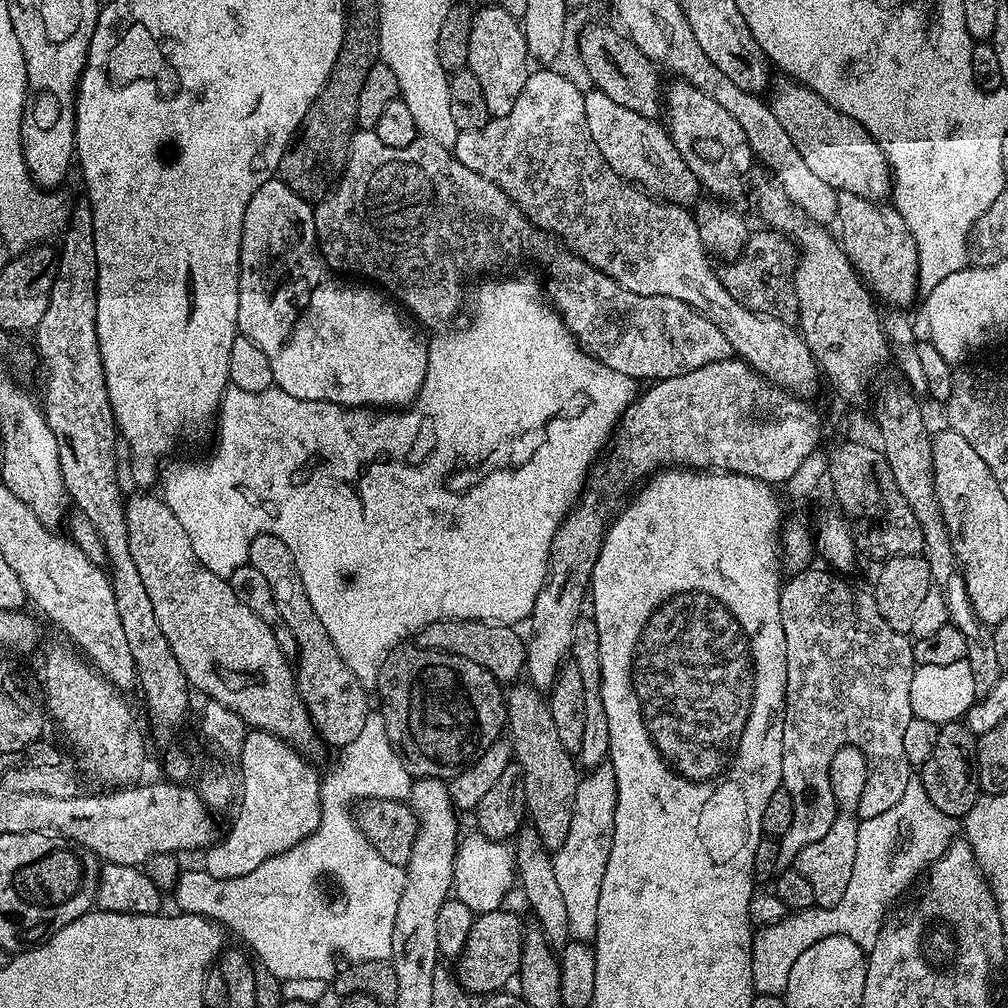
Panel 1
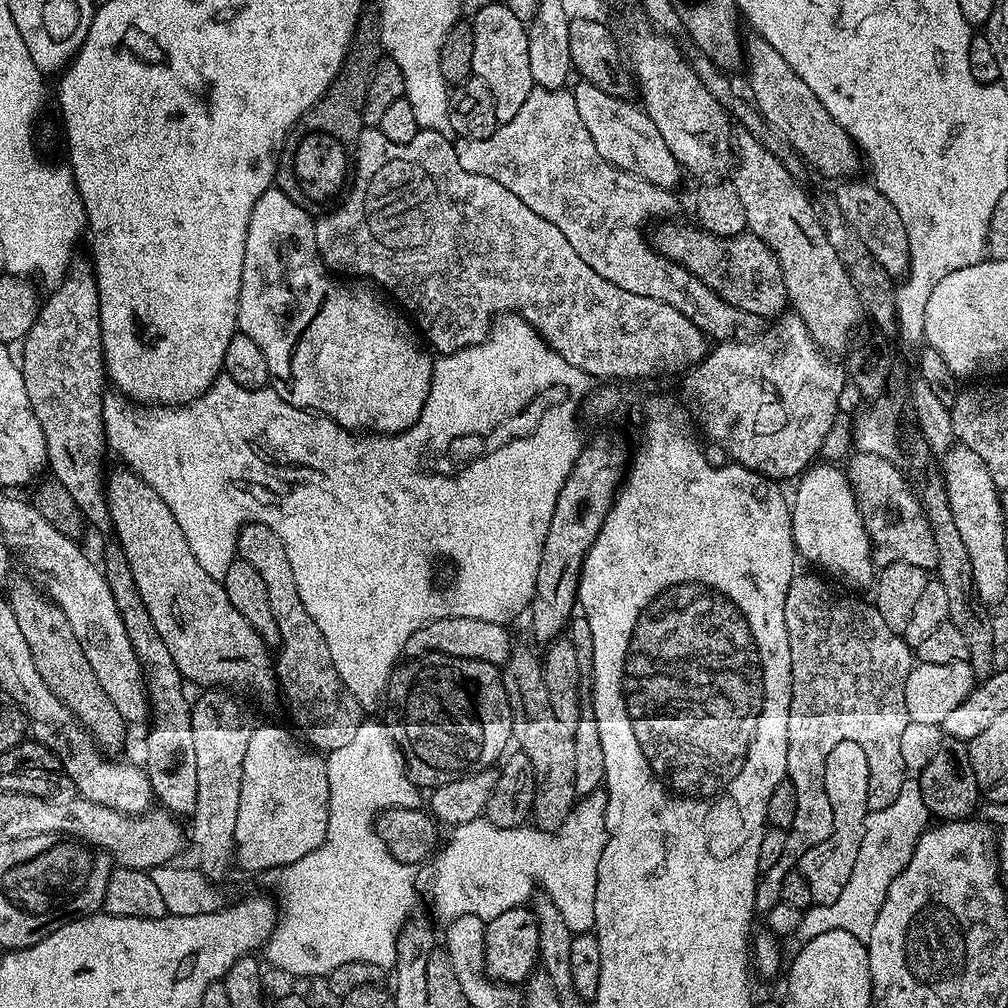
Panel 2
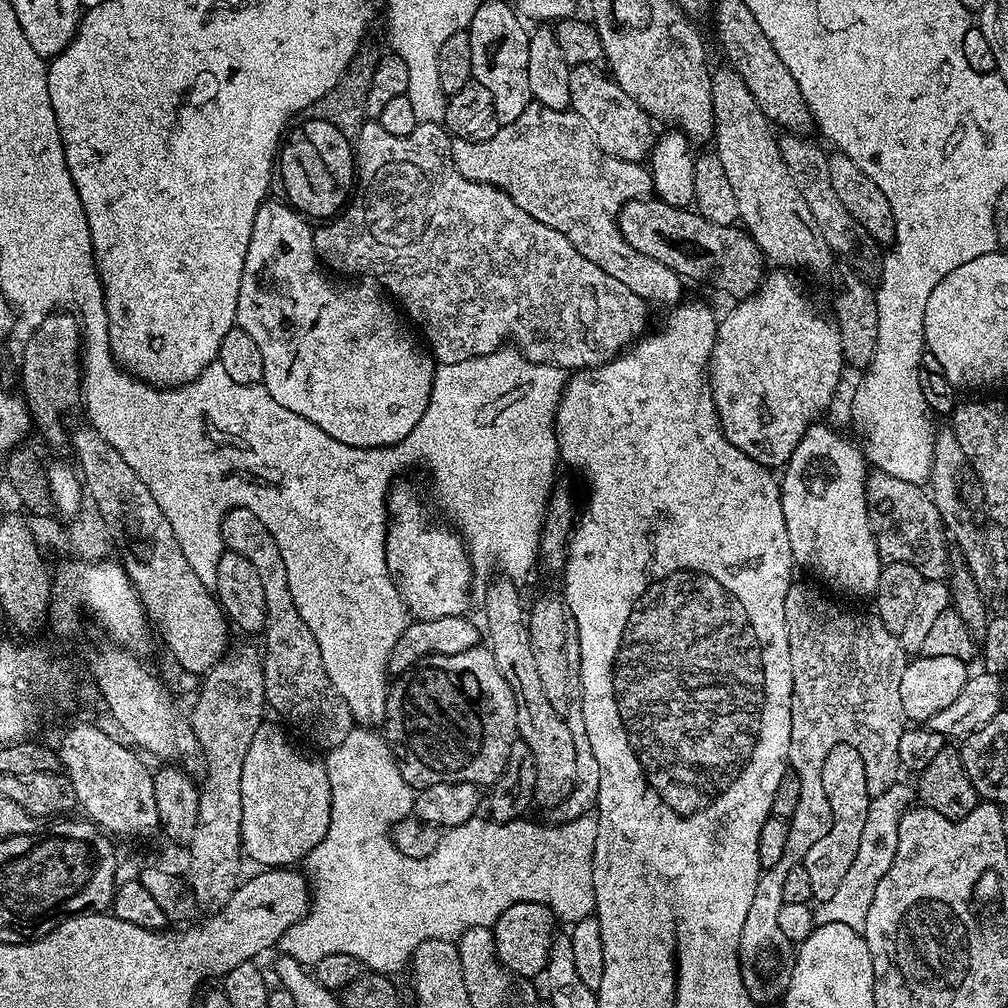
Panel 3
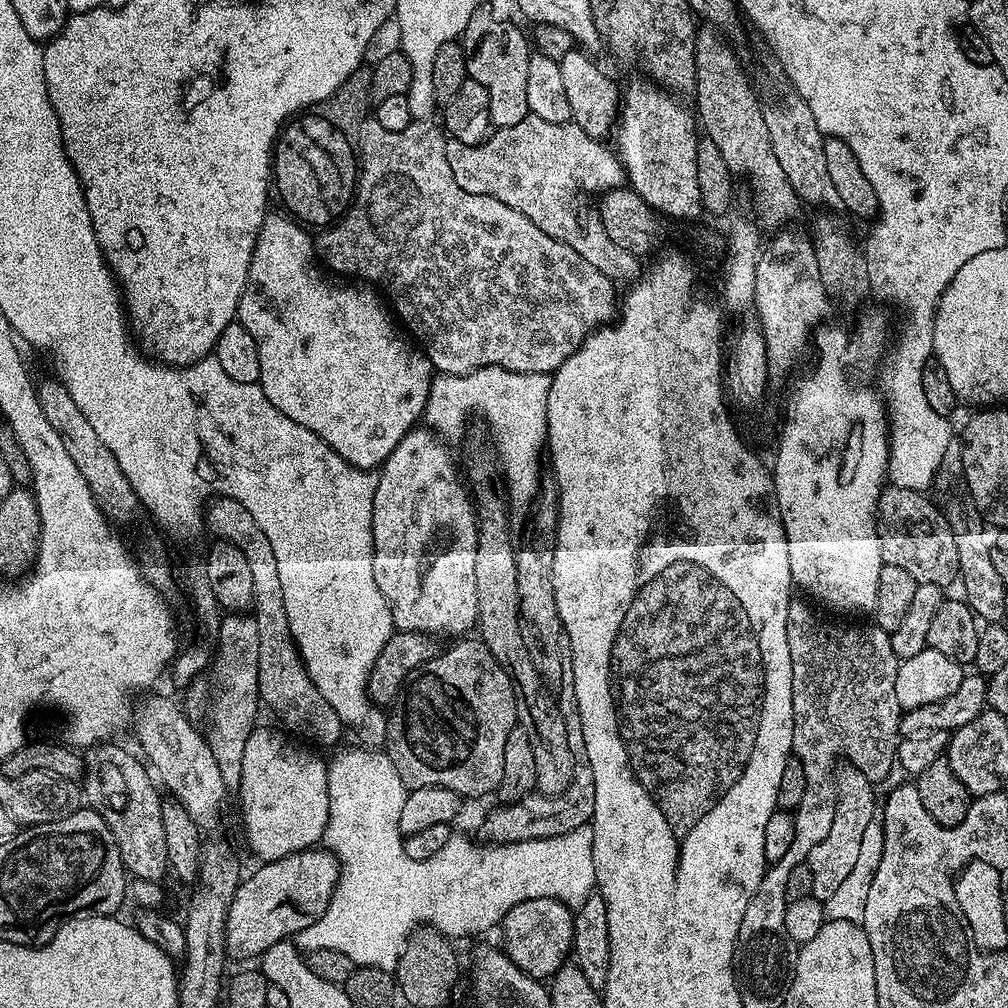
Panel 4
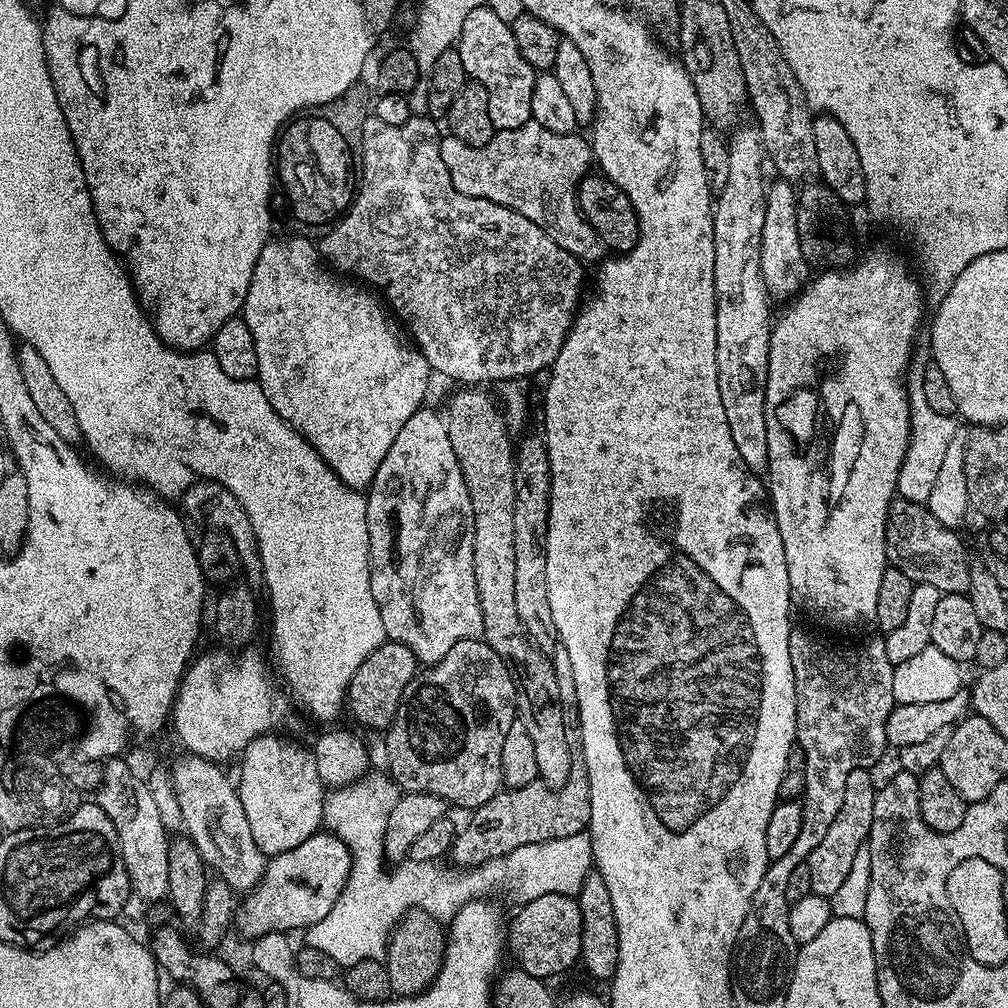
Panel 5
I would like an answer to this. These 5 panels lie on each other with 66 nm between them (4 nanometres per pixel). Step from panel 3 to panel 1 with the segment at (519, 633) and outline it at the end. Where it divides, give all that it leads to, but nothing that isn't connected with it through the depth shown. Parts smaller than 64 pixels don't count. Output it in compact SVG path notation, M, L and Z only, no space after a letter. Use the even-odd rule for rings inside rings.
M529 682L513 683L506 692L506 707L506 728L510 733L514 760L524 771L530 824L538 830L544 847L549 853L555 854L566 842L566 834L570 834L570 818L574 814L578 783L578 764L573 753L562 746L562 738L558 738L552 711L548 709L548 700L543 691Z

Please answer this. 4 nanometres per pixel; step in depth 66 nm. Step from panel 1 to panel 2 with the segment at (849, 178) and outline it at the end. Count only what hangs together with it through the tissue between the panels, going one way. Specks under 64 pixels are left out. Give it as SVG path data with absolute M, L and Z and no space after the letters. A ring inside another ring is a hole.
M755 34L749 35L743 41L742 47L746 57L746 73L748 72L748 88L752 91L750 97L765 125L772 128L812 167L817 168L824 176L835 178L852 178L862 168L862 153L856 143L846 134L834 118L830 118L830 110L818 102L818 94L794 74L790 62L766 42L766 38Z

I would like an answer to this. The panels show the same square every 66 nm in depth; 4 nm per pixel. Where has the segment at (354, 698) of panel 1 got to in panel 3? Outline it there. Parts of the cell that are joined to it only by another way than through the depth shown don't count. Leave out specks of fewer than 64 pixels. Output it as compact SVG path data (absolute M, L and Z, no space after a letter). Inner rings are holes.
M245 508L228 511L222 518L220 529L225 549L242 554L242 558L258 570L258 578L262 578L262 591L266 594L262 659L267 707L276 711L285 725L293 724L306 739L313 740L323 750L331 750L346 742L346 734L350 734L354 727L352 711L329 684L318 642L294 606L290 581L286 578L286 562L282 562L282 550L278 550L274 534L258 514L250 514Z

